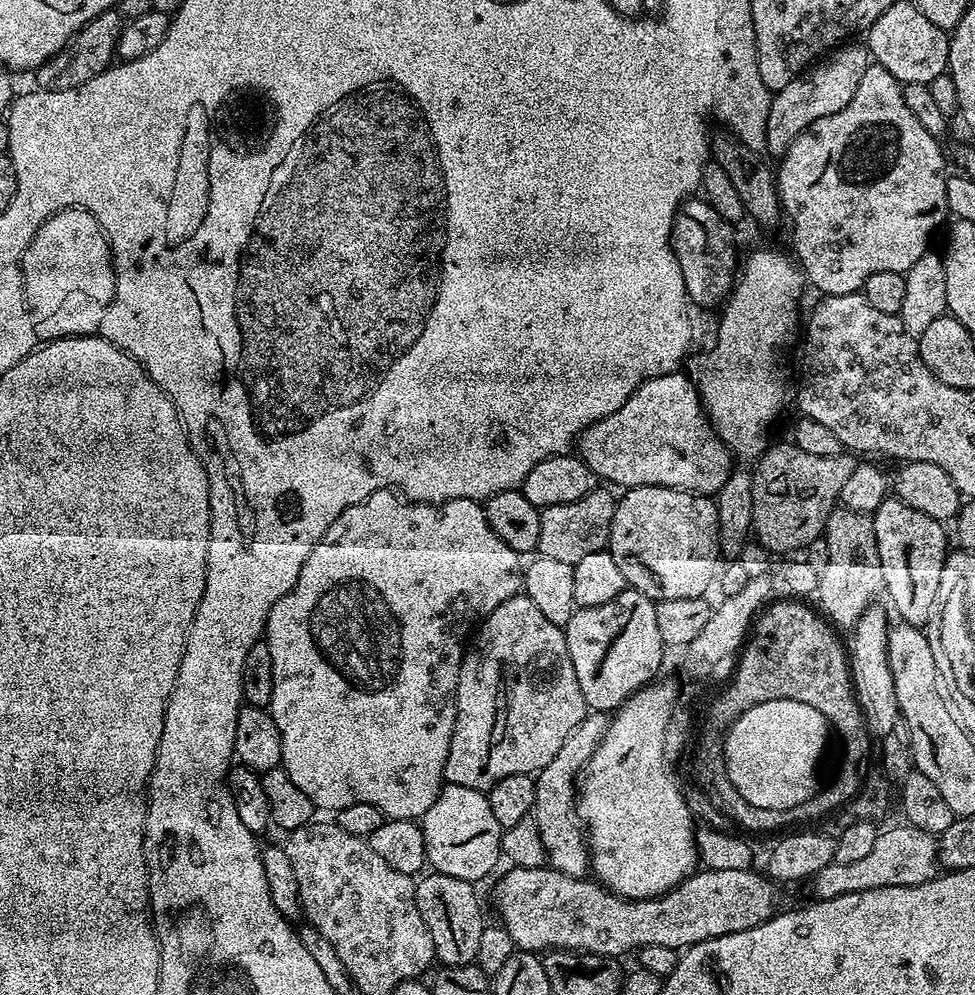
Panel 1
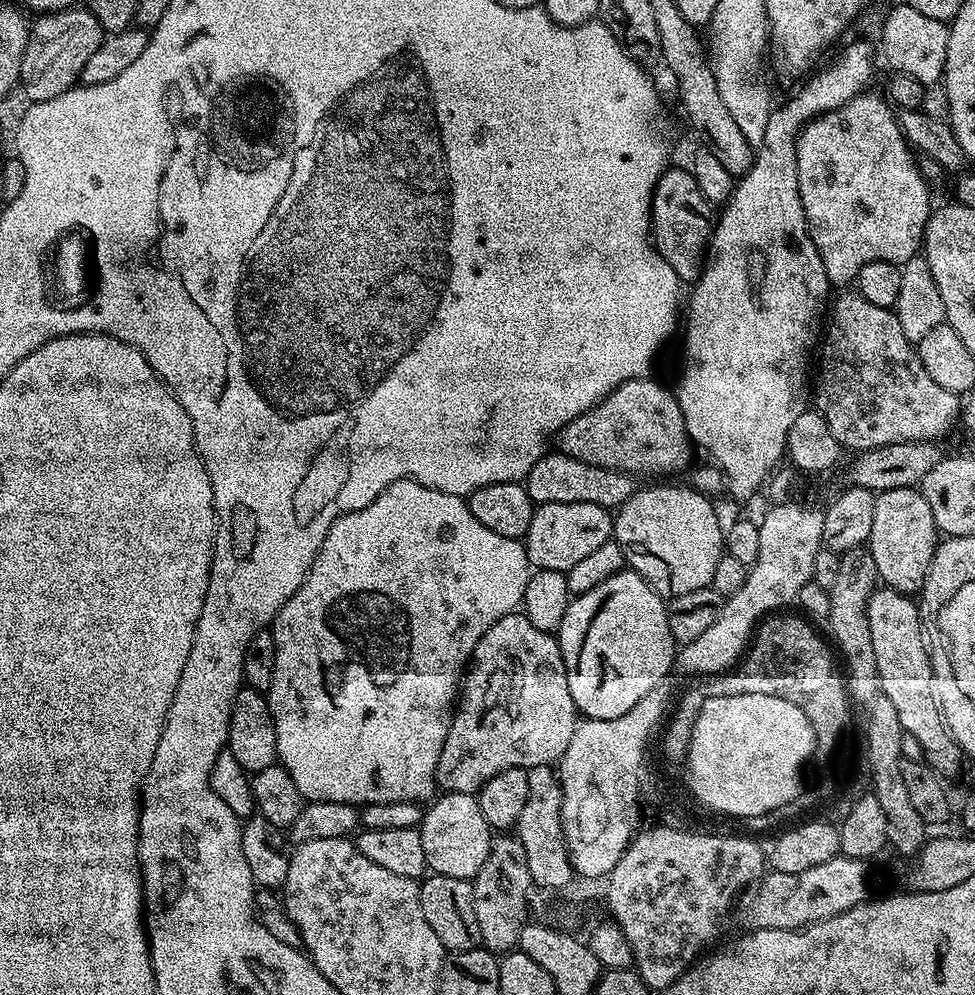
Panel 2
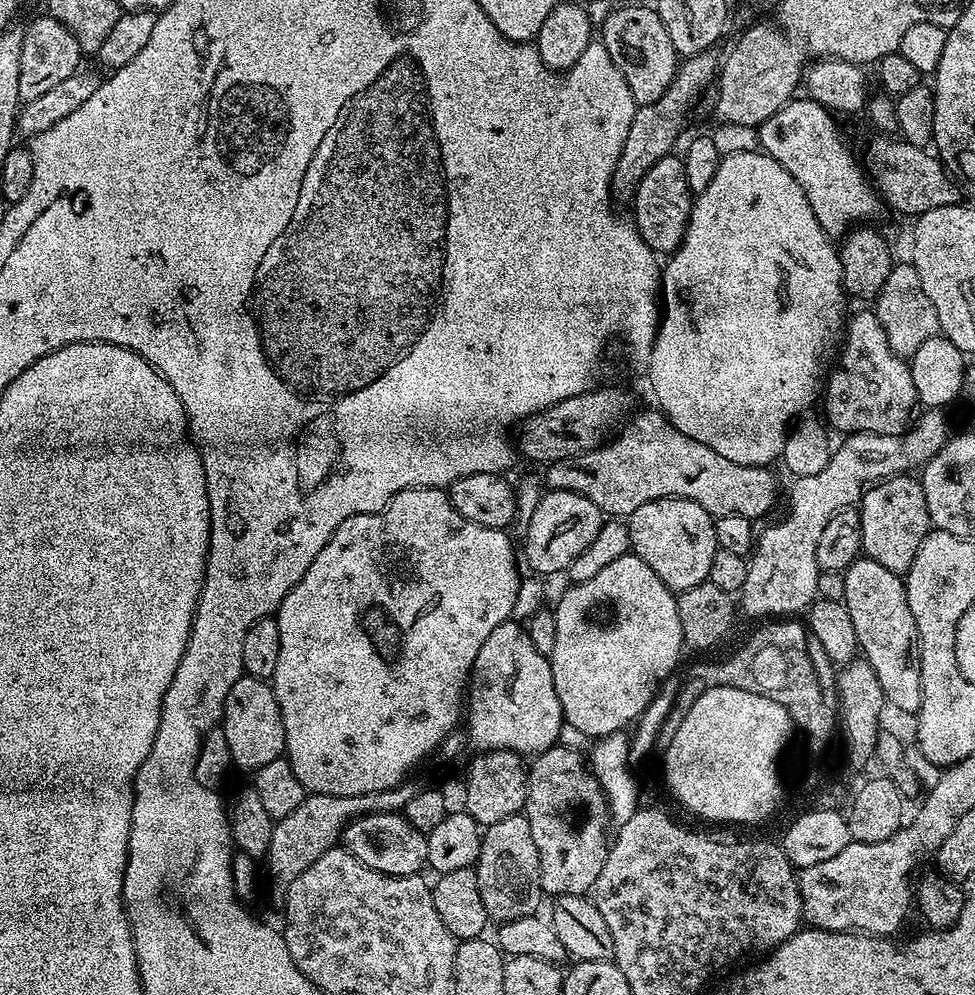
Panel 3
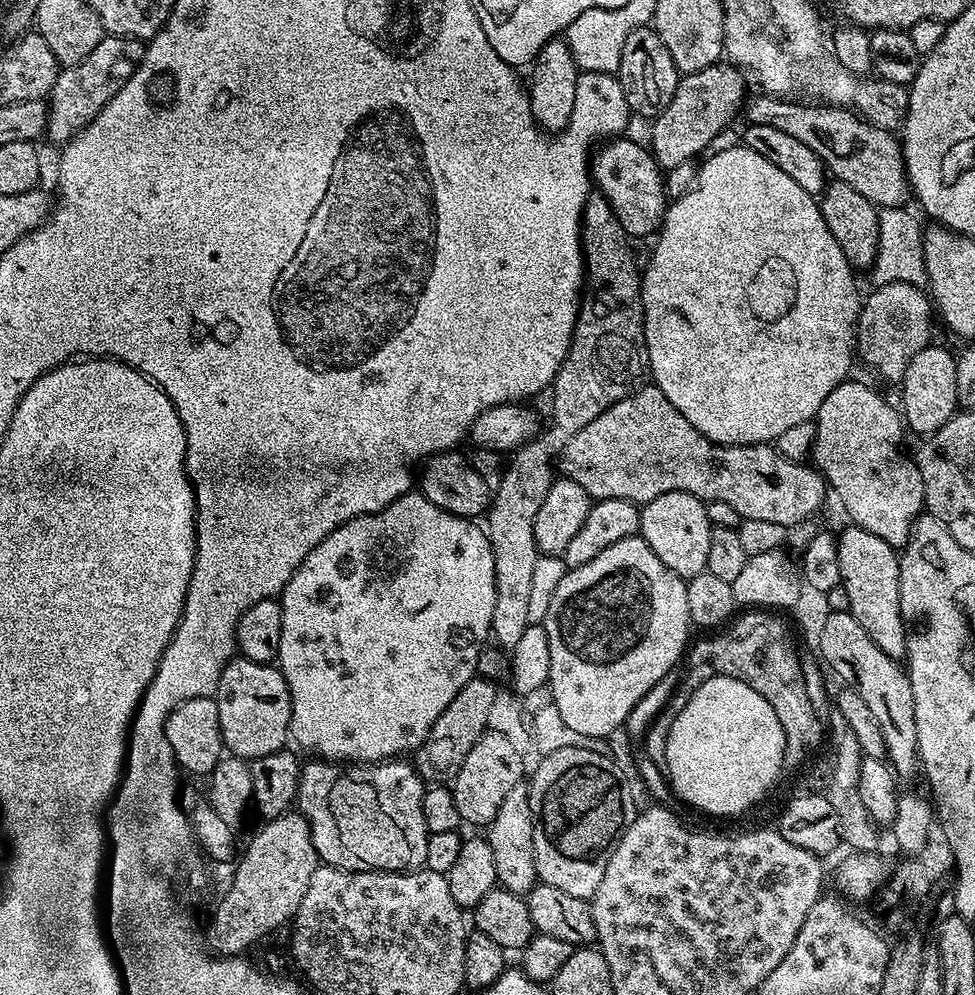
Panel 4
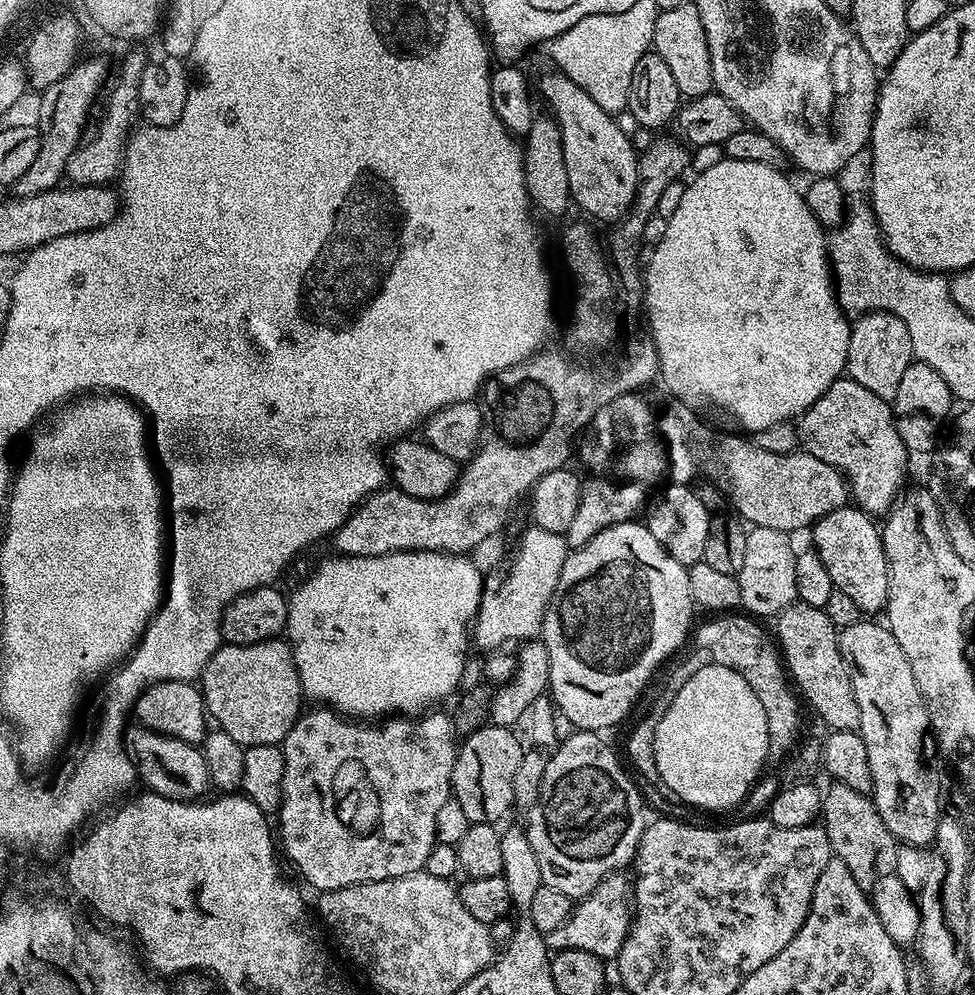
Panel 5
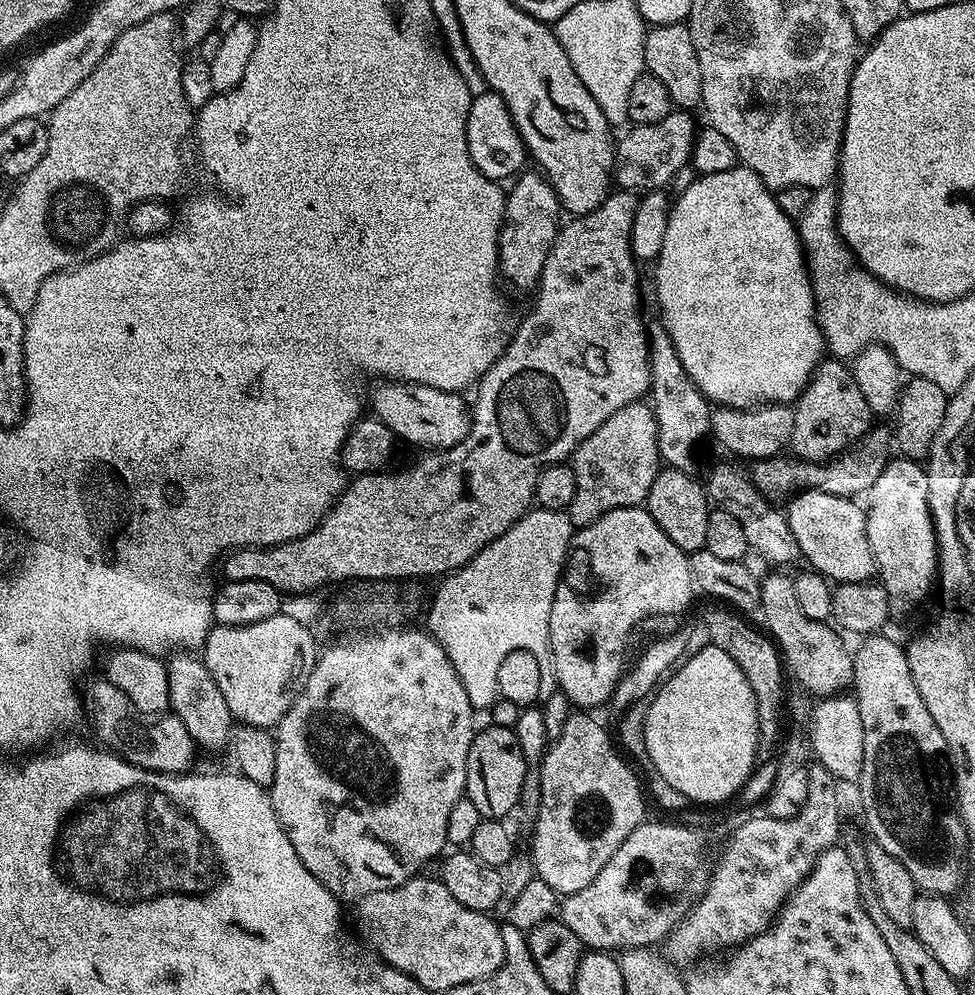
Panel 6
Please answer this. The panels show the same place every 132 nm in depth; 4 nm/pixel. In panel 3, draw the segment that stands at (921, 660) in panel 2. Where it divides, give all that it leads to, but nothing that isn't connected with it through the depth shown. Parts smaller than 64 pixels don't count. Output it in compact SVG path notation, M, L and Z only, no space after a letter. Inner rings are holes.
M857 558L844 572L846 590L843 604L850 614L850 622L854 622L854 634L863 659L878 674L878 686L882 686L882 694L889 705L892 704L900 712L919 713L922 702L922 670L920 669L920 642L916 635L914 614L910 614L908 590L901 573L886 570L886 566L878 566L878 562L867 558Z

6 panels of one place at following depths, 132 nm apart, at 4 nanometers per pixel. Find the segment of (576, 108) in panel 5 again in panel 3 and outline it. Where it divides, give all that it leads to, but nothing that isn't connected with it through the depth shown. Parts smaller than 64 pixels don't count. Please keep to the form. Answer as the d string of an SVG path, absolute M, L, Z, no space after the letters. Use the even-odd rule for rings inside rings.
M669 154L654 162L654 166L646 170L642 182L638 182L636 196L630 205L631 219L646 246L650 246L657 254L675 252L686 234L693 199L693 193L689 192L686 182L686 166L679 155Z

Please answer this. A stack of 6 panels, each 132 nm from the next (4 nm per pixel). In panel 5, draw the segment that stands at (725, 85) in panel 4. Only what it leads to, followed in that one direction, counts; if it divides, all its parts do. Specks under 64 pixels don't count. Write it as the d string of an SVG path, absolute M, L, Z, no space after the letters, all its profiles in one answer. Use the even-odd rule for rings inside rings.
M653 139L648 147L639 153L636 165L638 166L638 180L632 204L628 207L623 219L615 225L612 237L606 240L606 248L610 253L610 263L618 277L619 283L628 292L639 293L642 288L642 256L640 260L640 239L648 228L648 219L657 215L658 198L662 198L662 190L670 186L670 182L680 180L683 172L689 171L689 149L679 139Z

